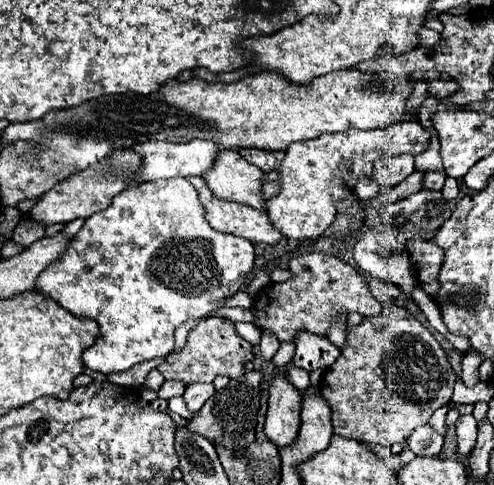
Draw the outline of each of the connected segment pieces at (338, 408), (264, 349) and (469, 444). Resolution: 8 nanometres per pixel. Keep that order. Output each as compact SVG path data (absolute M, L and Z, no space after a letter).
M386 305L382 313L364 319L358 327L348 331L342 355L322 376L320 393L332 409L332 427L336 435L392 447L394 443L406 443L408 435L418 425L424 425L438 407L444 407L450 401L454 383L456 375L448 363L444 349L432 337L432 333L404 307Z
M262 331L262 339L260 339L260 345L258 345L262 359L264 359L264 361L270 361L270 359L276 355L278 347L280 347L278 339L276 339L272 333L266 333L266 331Z
M460 415L460 419L456 421L456 435L458 435L456 453L462 457L470 457L472 449L476 447L478 435L478 422L474 415Z

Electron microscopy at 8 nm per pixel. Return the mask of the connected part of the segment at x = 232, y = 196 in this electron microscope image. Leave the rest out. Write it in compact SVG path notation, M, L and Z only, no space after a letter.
M222 149L212 169L202 177L216 197L252 205L256 209L266 209L260 195L264 173L248 163L238 151Z

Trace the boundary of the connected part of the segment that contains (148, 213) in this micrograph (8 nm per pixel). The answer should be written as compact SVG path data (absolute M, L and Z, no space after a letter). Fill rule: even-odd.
M176 177L176 179L148 181L148 183L140 183L140 185L128 187L128 189L124 189L122 193L118 193L112 199L112 205L108 209L98 211L92 217L88 217L84 221L82 229L74 235L74 239L66 247L66 253L60 255L60 259L52 261L38 275L34 291L42 293L44 297L54 299L58 305L62 305L66 311L70 311L76 317L90 317L90 319L98 321L100 335L98 335L98 339L96 339L96 343L92 347L84 349L82 359L84 359L84 365L88 369L100 371L100 373L108 375L108 373L116 373L116 371L126 371L126 369L134 367L136 363L142 363L142 361L148 361L148 359L168 355L174 349L174 331L176 331L176 327L180 327L182 323L186 323L190 319L202 319L210 311L216 311L218 305L220 305L220 301L224 301L226 297L232 297L242 287L242 283L244 283L246 275L252 271L252 267L254 267L254 247L252 247L252 243L250 241L244 241L242 237L236 237L236 235L224 235L224 233L214 231L210 227L208 219L204 217L204 205L200 205L200 199L198 199L198 193L196 193L194 185L188 179Z

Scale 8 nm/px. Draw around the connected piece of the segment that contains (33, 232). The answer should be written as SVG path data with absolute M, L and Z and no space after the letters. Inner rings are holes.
M20 221L18 223L18 227L14 229L14 243L18 243L20 247L28 247L28 245L32 245L34 241L38 241L38 239L42 239L44 237L44 227L40 227L40 225L36 225L36 223L26 223L26 221Z

